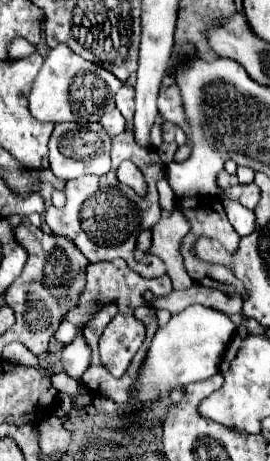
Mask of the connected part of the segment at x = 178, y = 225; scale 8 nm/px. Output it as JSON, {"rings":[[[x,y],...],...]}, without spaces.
{"rings":[[[175,208],[173,212],[163,212],[159,224],[155,224],[151,232],[153,232],[151,254],[159,256],[165,262],[173,288],[175,290],[189,288],[193,280],[189,278],[183,264],[183,256],[181,256],[181,242],[189,232],[189,224],[185,216],[181,214],[181,210]]]}

